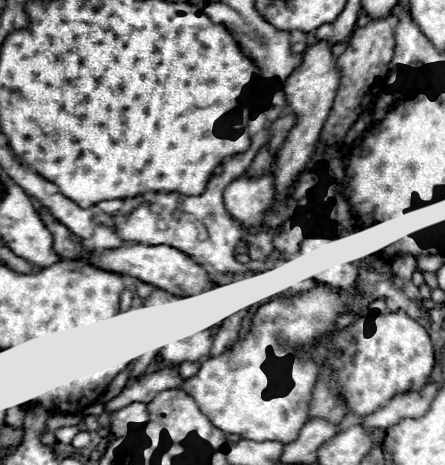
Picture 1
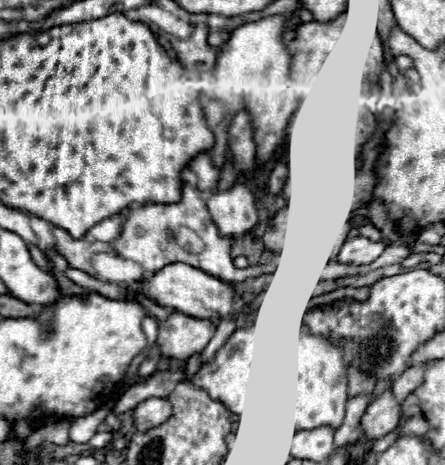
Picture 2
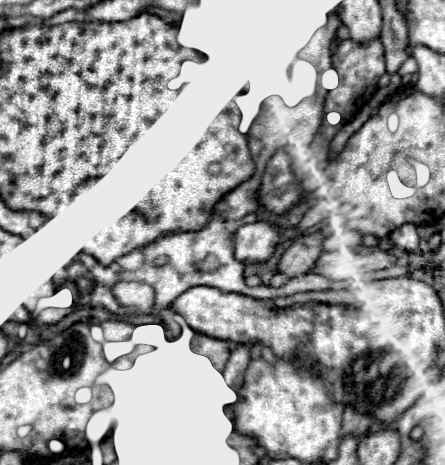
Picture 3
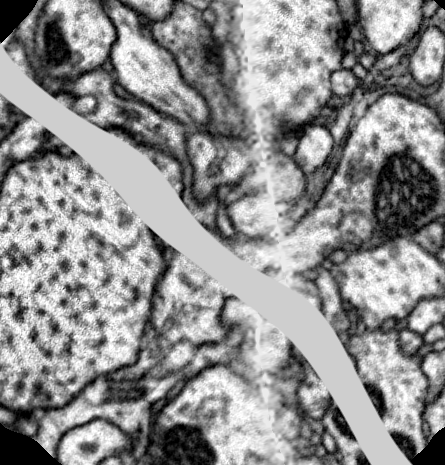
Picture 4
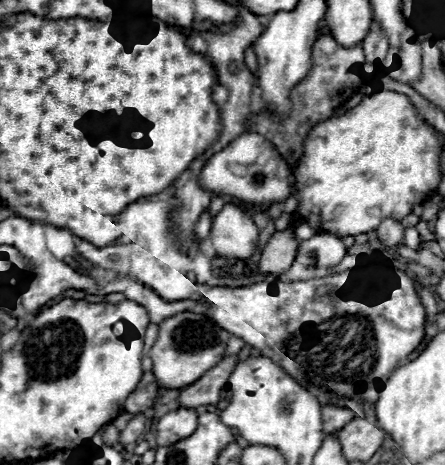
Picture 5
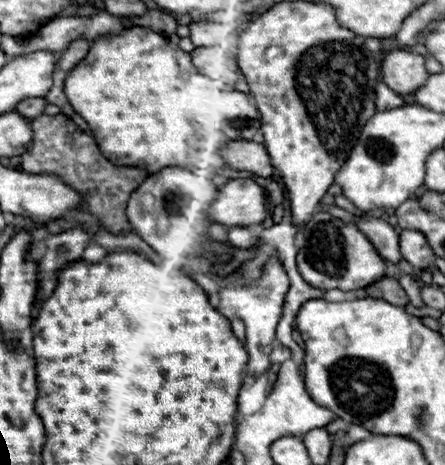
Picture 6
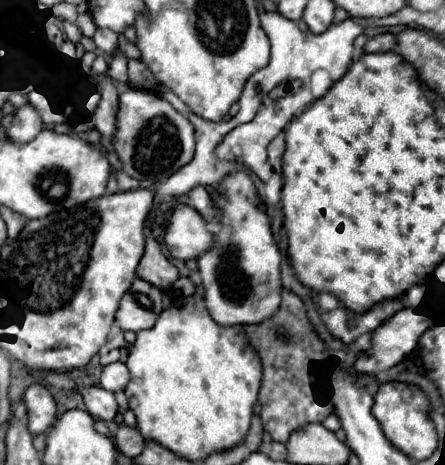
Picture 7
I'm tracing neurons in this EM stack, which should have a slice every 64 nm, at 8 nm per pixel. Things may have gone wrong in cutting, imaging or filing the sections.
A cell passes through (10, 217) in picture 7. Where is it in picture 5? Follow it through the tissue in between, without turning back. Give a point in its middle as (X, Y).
(335, 418)

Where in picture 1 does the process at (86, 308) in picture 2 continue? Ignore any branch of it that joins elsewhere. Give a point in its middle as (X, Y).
(47, 318)

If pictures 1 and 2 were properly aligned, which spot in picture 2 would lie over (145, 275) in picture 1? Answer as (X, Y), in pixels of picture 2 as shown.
(164, 302)

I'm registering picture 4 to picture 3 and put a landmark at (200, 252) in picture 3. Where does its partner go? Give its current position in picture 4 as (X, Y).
(195, 277)

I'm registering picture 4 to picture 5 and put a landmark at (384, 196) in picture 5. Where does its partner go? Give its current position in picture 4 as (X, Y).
(316, 64)

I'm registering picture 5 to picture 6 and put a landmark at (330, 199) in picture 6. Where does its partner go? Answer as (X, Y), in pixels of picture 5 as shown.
(242, 350)

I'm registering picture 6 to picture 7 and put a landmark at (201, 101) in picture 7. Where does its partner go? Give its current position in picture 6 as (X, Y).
(325, 314)

